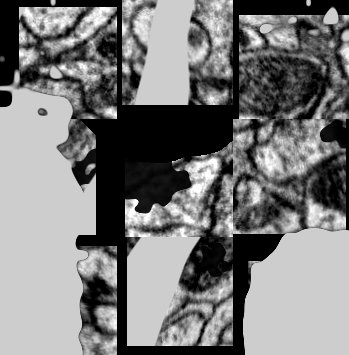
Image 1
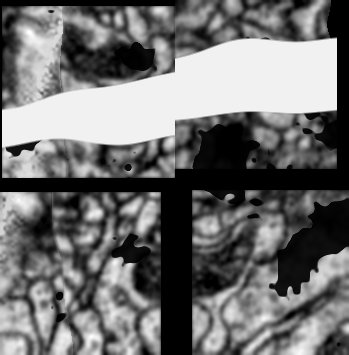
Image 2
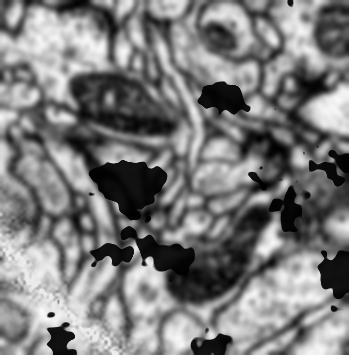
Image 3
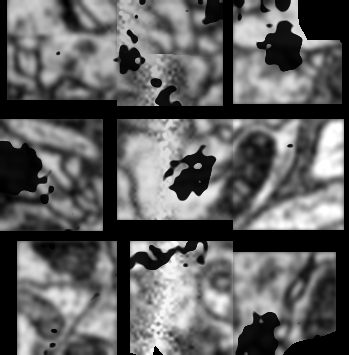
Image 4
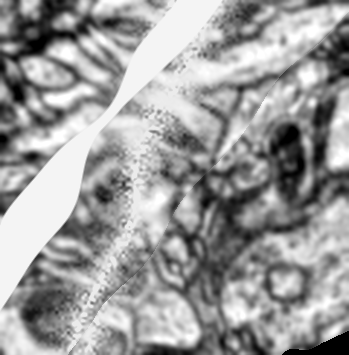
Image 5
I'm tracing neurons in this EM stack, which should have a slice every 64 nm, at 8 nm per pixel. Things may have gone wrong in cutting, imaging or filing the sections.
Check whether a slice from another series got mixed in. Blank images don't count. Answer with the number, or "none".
1

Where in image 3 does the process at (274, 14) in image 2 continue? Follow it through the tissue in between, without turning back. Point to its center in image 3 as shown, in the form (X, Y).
(285, 101)

